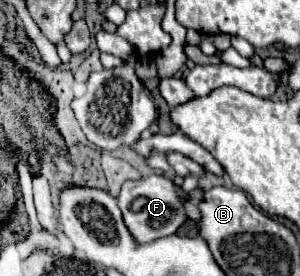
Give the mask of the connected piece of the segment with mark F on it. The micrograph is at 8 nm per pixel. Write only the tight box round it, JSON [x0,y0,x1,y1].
[118,175,204,243]

